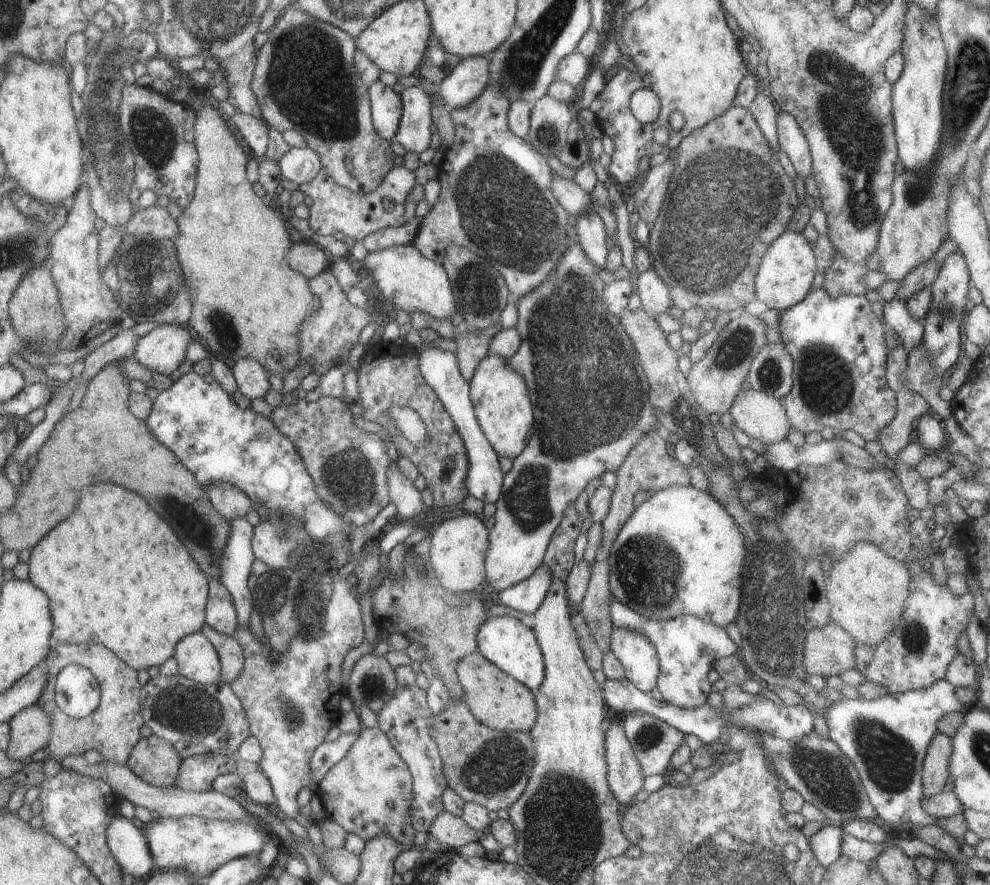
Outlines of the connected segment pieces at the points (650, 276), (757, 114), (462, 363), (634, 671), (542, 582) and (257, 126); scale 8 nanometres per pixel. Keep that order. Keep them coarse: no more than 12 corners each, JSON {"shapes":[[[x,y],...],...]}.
{"shapes":[[[653,268],[634,279],[640,308],[650,317],[671,305],[666,284]],[[760,88],[746,109],[769,148],[778,146],[779,110]],[[410,314],[411,326],[457,344],[458,369],[470,382],[501,327],[467,331],[449,319]],[[612,627],[626,680],[649,694],[658,660],[648,636]],[[551,571],[531,576],[496,592],[497,604],[534,613],[547,594]],[[240,112],[224,116],[255,156],[267,150],[267,127]]]}

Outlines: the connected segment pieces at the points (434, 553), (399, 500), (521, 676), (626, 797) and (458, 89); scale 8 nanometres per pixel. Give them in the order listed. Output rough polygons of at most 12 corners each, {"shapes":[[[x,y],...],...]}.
{"shapes":[[[482,516],[443,520],[428,550],[444,589],[484,582],[488,533]],[[396,462],[386,475],[390,502],[403,519],[424,515],[420,491]],[[489,616],[478,652],[535,694],[544,662],[533,629]],[[621,722],[604,732],[609,788],[624,809],[644,776]],[[489,54],[460,59],[436,90],[447,110],[490,80]]]}

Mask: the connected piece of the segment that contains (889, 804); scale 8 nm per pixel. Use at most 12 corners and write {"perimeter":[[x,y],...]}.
{"perimeter":[[943,678],[874,699],[841,696],[828,737],[888,829],[920,807],[937,720],[967,711]]}

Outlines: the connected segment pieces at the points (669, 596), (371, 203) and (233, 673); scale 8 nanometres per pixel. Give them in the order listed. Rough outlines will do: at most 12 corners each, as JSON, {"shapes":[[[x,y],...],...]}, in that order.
{"shapes":[[[691,485],[636,501],[608,556],[646,619],[725,628],[744,536]],[[393,166],[360,195],[321,168],[298,189],[314,233],[357,241],[403,225],[413,171]],[[205,622],[199,632],[213,645],[221,679],[239,676],[244,661],[239,643]]]}

